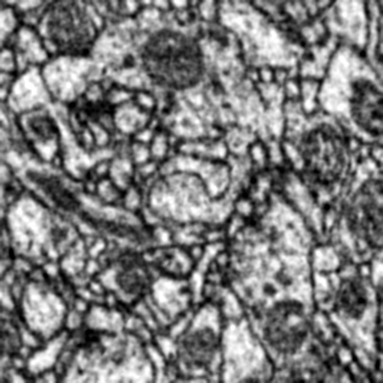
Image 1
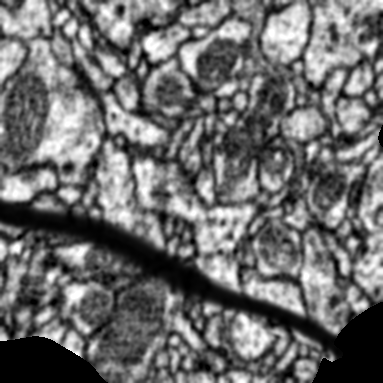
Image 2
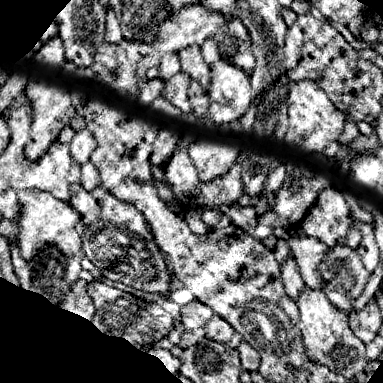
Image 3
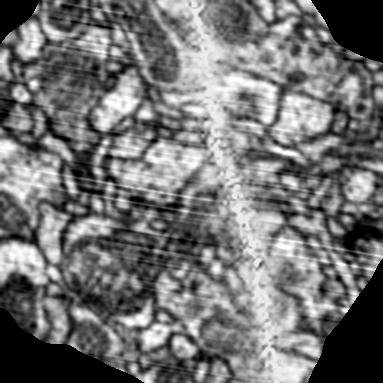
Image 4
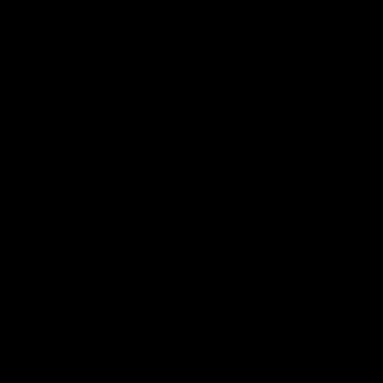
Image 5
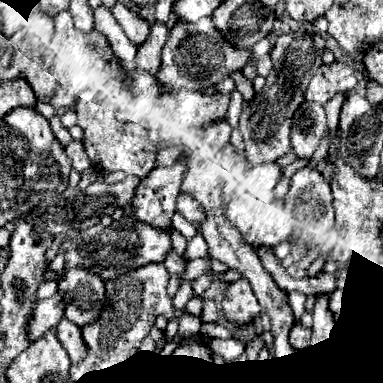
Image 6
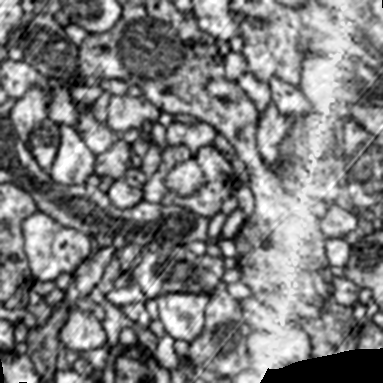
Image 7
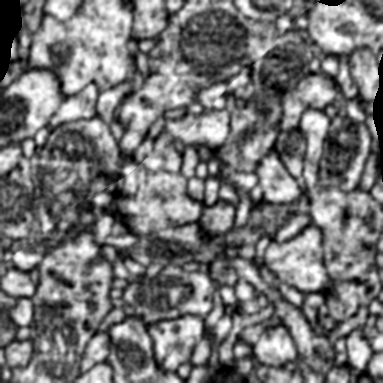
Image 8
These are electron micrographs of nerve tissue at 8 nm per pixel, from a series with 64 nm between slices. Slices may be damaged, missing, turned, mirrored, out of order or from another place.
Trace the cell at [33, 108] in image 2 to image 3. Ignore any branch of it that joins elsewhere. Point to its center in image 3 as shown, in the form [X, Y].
[5, 178]

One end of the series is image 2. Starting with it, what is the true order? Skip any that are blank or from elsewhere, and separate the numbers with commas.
2, 6, 4, 8, 7, 3, 1

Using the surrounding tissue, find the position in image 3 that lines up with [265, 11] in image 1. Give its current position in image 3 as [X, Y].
[22, 91]

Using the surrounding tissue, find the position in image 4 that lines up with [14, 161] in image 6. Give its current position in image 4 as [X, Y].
[111, 265]

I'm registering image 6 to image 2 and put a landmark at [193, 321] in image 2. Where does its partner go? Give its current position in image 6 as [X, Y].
[179, 306]

